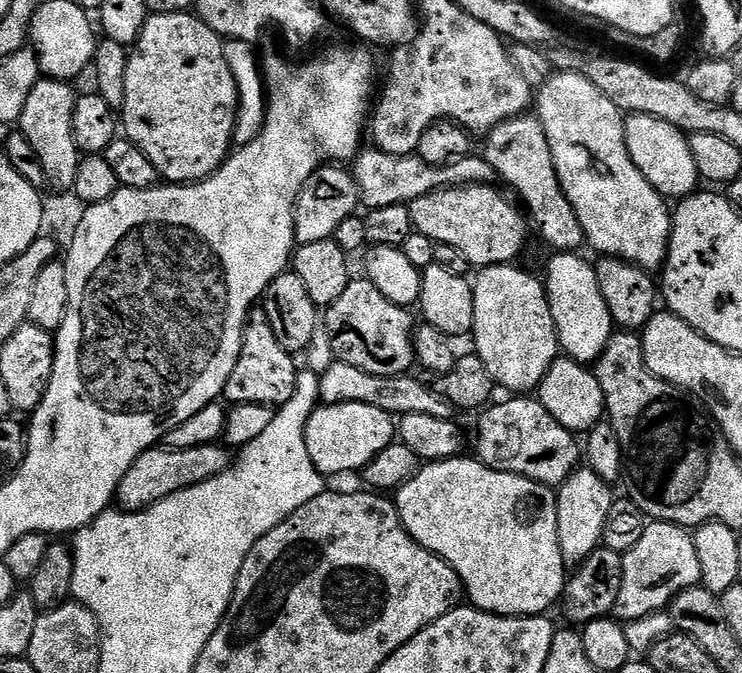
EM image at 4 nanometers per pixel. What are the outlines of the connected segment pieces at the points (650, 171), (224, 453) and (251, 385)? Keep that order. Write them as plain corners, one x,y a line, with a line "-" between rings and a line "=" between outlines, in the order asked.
650,114
629,115
624,121
626,150
630,150
630,158
634,158
634,166
642,170
646,182
654,186
665,198
683,198
697,191
701,183
698,166
694,166
694,154
690,154
688,136
678,126
670,126
670,122
662,122
662,118
654,118
=
217,442
206,446
194,446
193,448
169,448
157,446
146,450
126,470
126,478
116,491
115,503
125,512
141,512
166,498
170,494
178,494
178,490
198,486
226,469
231,468
234,456
223,443
=
253,311
248,327
244,329
244,345
238,358
238,366
234,366
234,374
230,374
230,382
226,382
223,399
229,405
266,404
269,408
279,409
281,404
290,402
296,393
296,374
293,353
287,352
274,338
274,330
268,324
263,311

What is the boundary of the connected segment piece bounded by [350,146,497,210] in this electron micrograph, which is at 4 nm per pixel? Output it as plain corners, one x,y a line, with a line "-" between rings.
375,146
365,147
363,151
357,155
354,163
351,165
350,171
356,177
356,184
360,187
360,198
365,209
381,208
382,206
398,206
399,204
413,204
418,198
422,198
426,194
436,192
439,188
461,188
464,184
492,184
497,179
494,166
490,166
490,162
486,162
483,155
473,154
462,158
462,162
454,162
446,166
430,166
426,162
422,162
419,156
413,154
411,156
391,156
385,152
381,152

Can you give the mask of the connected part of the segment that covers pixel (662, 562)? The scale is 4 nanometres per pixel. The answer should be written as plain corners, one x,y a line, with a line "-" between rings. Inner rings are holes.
649,523
638,546
623,553
623,557
622,594
618,594
614,613
615,619
621,622
665,611
678,593
700,584
698,553
694,551
692,537
676,524

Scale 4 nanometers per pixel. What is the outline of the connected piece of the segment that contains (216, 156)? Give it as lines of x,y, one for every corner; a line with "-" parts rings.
191,11
175,12
174,14
162,14
161,12
149,15
148,22
142,34
131,45
128,53
128,65
126,66
126,98
122,109
122,132
127,139
132,141
132,145
160,172
161,177
169,184
196,184
200,180
205,180
208,176
213,176
215,172
223,166
234,148
234,137
236,135
236,112
240,109
240,95
234,82
234,74
230,74
230,66
226,62
224,53
225,41
206,22
202,22
199,16

